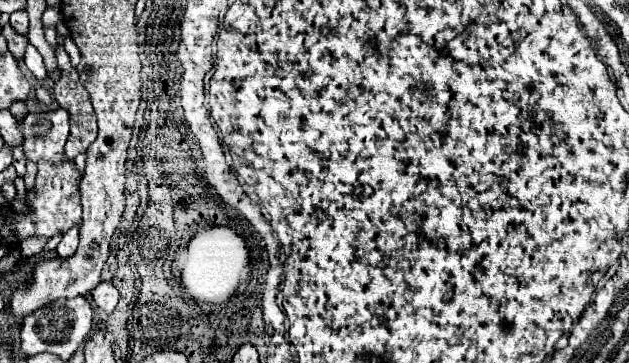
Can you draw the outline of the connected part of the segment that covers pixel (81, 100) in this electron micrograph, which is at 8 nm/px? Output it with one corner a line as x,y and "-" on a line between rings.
59,46
55,54
60,69
60,79
54,83
52,91
56,103
70,113
70,137
64,149
66,149
66,157
72,161
78,153
84,153
88,145
96,139
98,125
86,87
82,85
78,71
72,67
68,53

